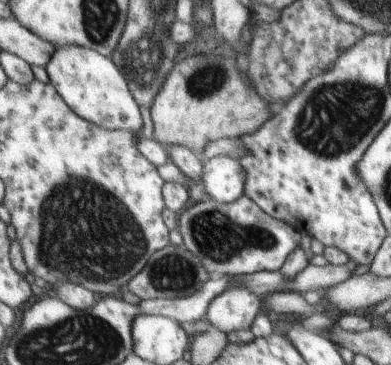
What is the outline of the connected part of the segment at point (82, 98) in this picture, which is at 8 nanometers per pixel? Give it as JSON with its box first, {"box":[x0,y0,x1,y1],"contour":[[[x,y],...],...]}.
{"box":[45,47,144,132],"contour":[[[58,47],[45,69],[50,77],[49,83],[82,119],[110,131],[140,132],[138,129],[144,123],[142,113],[128,89],[126,79],[110,58],[86,47]]]}

